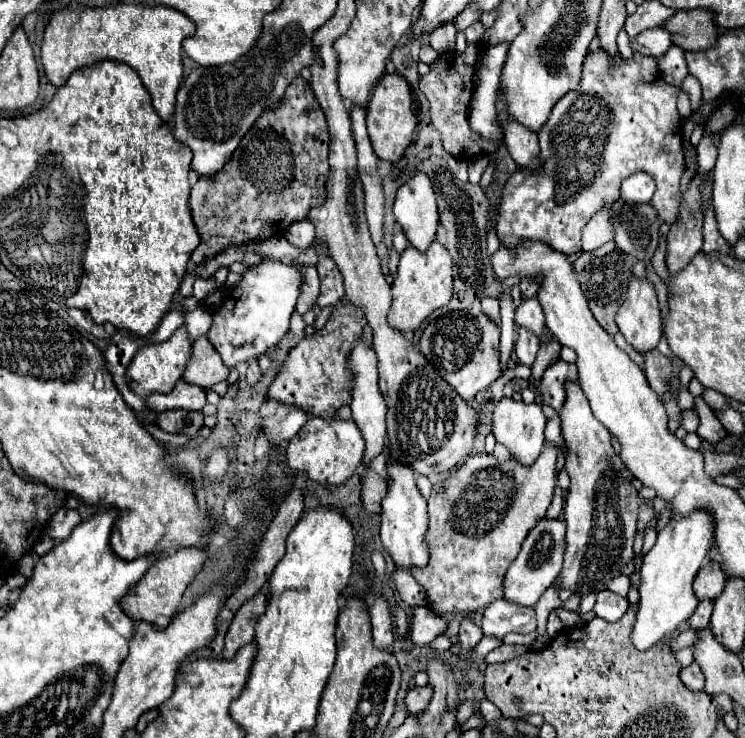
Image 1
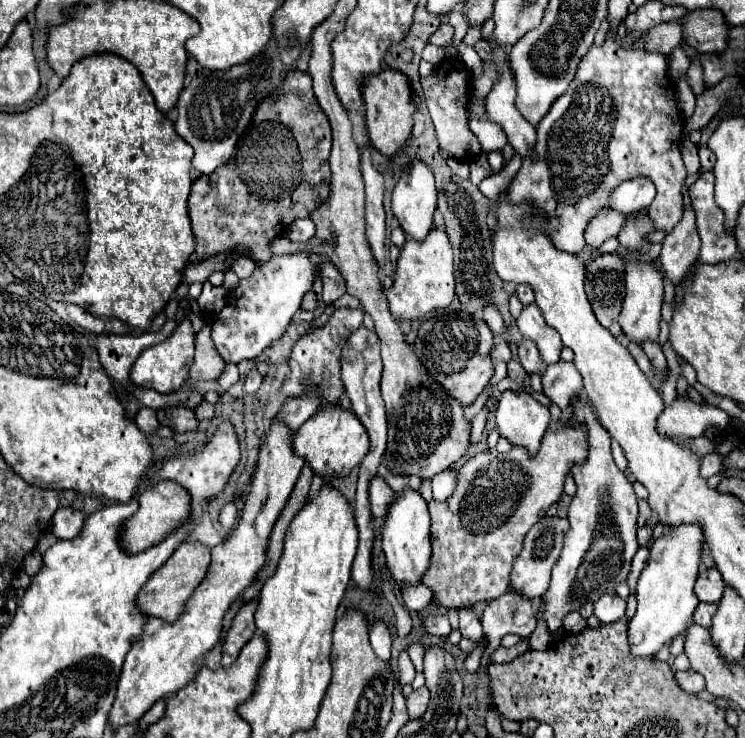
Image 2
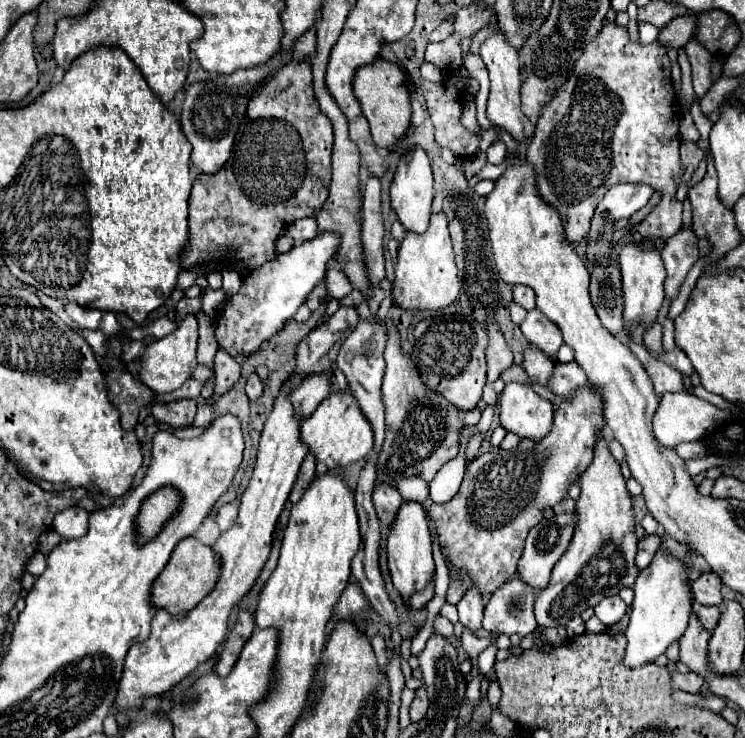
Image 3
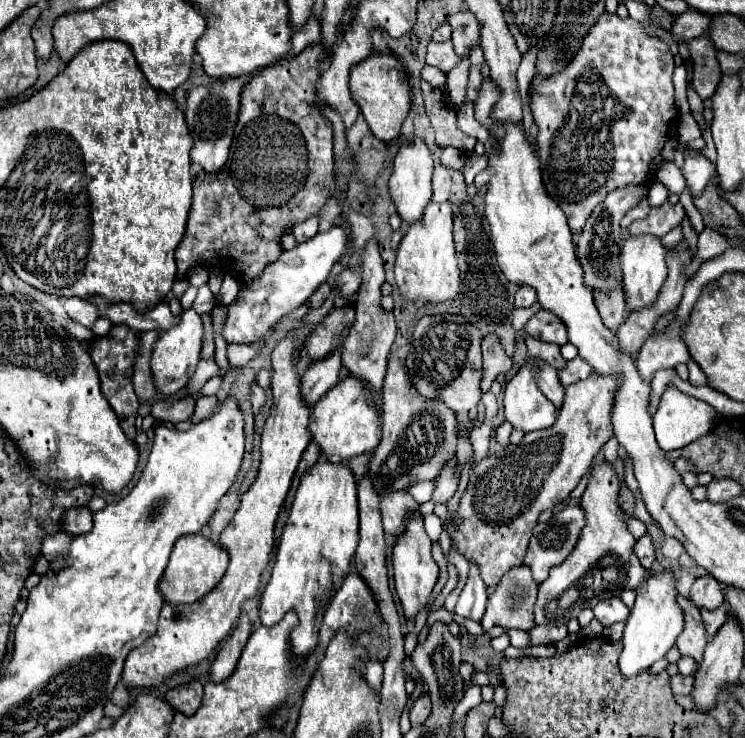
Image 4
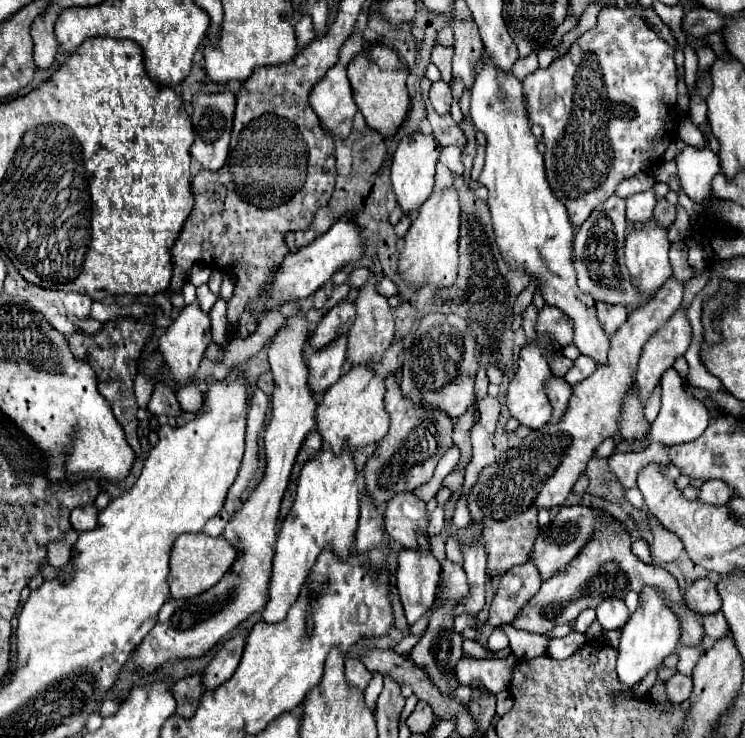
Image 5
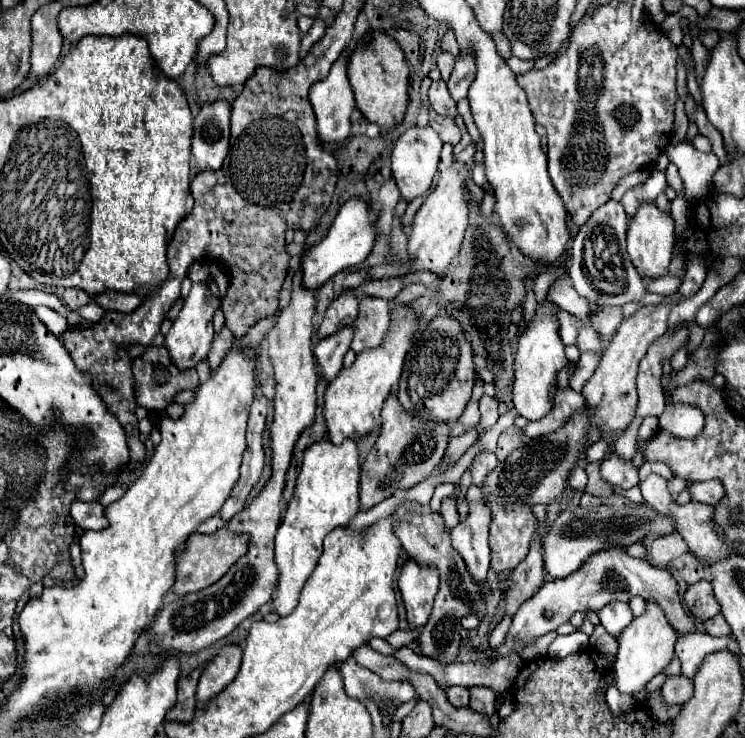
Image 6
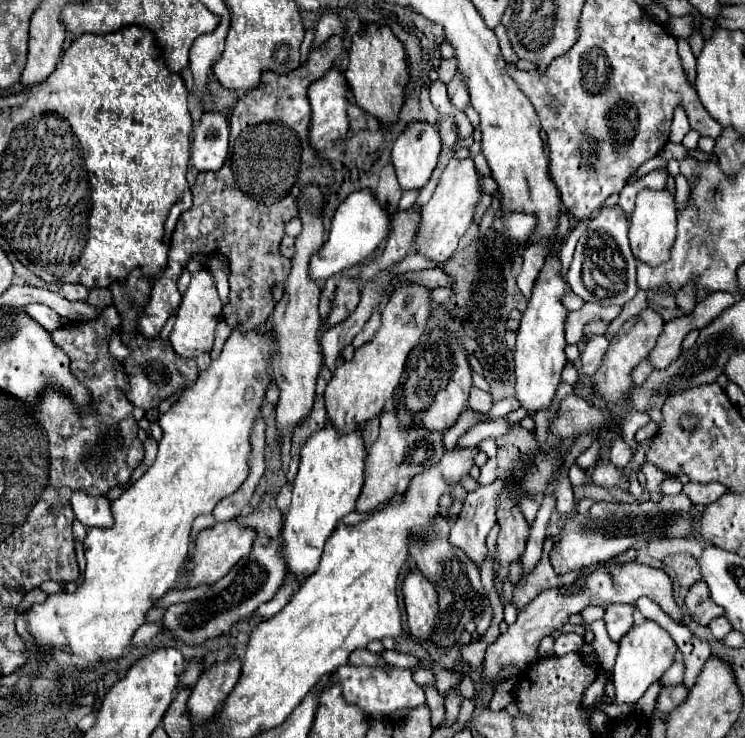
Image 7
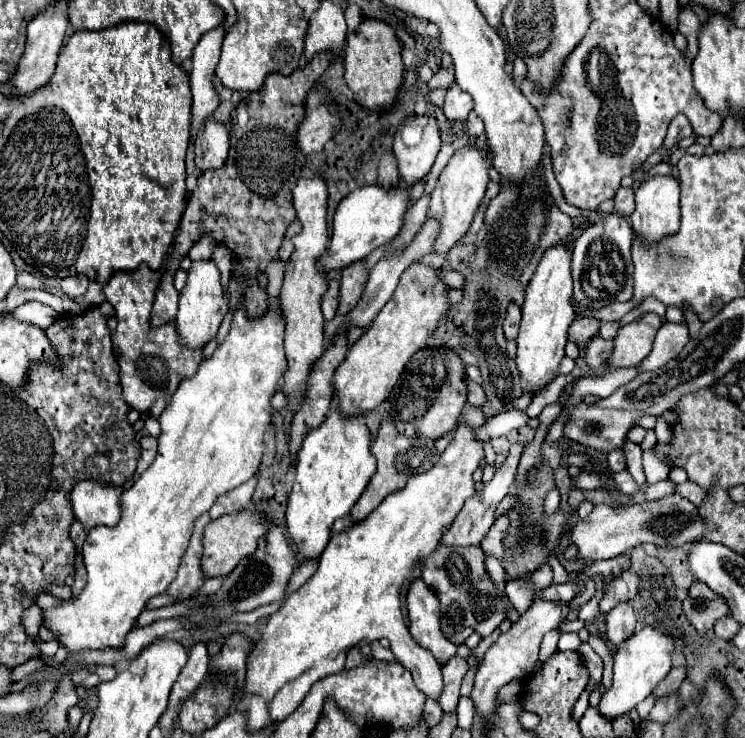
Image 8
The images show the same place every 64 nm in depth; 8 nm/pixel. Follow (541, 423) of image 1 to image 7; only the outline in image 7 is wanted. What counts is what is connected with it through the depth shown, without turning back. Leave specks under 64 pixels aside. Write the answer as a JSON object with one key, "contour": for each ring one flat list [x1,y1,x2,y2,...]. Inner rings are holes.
{"contour":[[556,254,548,256,532,298,528,302,528,310,522,314,522,324,516,338,514,352,514,372,516,372,516,400,524,410,536,414,546,410,552,404,554,392,560,384,560,374,566,366,566,340,564,340,564,322,568,310,562,304,562,296,566,290,566,282,560,278,560,258]]}

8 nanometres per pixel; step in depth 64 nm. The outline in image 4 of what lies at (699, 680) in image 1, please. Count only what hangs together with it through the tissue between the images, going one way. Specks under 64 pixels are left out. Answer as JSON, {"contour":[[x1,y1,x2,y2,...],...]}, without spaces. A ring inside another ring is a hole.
{"contour":[[670,676,670,684,672,684,672,692,674,694,690,694,694,688,694,676]]}

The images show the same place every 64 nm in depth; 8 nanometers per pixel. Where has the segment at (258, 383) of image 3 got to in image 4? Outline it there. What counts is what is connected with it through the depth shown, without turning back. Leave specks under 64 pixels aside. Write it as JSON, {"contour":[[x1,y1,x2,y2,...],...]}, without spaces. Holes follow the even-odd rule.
{"contour":[[252,382,252,388,250,388,250,402,252,402,252,410,254,410,254,412,258,412,258,410,264,406,264,400,266,400,264,390,258,386,258,382]]}

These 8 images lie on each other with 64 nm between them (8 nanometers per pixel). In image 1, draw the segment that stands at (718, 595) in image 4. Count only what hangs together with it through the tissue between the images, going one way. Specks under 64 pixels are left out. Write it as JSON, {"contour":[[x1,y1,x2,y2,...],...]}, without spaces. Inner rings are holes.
{"contour":[[708,562,706,566,700,568,696,580,694,580,694,594,702,600,702,598,718,598,722,588,726,584,726,576,724,572,720,572,720,564,718,562]]}

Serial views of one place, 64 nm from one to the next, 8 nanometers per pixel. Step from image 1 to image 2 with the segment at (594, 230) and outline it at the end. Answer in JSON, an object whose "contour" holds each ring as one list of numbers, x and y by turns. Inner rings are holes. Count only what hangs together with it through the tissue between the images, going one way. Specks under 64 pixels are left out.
{"contour":[[602,210,586,228,584,232,584,240,588,248,598,248,602,242,606,242,608,238,616,236,620,232,622,226,622,214,612,212,612,210]]}

